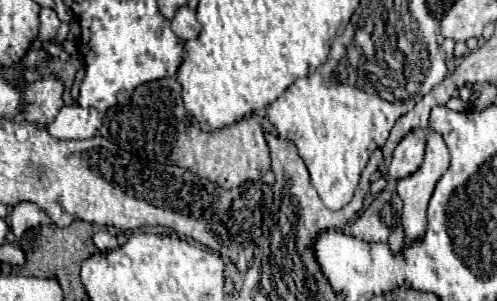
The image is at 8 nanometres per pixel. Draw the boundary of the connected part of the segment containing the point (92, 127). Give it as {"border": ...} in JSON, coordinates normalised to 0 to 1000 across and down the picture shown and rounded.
{"border":[[[157,346],[129,352],[109,405],[97,419],[97,445],[113,465],[169,465],[185,458],[205,419],[205,385],[193,359],[165,359]]]}

